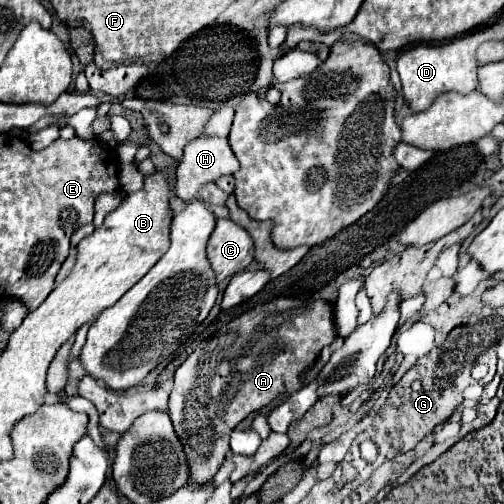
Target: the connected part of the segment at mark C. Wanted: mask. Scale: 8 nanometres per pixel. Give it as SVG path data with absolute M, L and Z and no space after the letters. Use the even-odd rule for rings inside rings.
M219 220L207 244L207 258L217 274L217 282L245 270L255 258L251 234L233 220Z

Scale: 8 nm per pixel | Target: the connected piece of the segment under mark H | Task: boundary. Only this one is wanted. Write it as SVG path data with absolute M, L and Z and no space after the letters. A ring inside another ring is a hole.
M199 136L191 140L177 166L175 192L181 200L197 198L203 184L215 182L219 176L233 174L239 168L229 140L219 136Z

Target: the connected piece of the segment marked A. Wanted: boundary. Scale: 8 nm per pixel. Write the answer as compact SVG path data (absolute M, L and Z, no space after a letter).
M275 298L221 326L209 340L201 342L193 350L193 354L177 368L175 386L169 396L169 416L173 420L175 434L187 452L187 462L191 464L187 480L189 486L203 486L213 480L229 452L231 430L247 418L247 414L269 406L281 394L297 392L303 386L299 378L301 372L315 362L321 348L331 344L333 338L335 322L327 300L301 302L293 298Z

